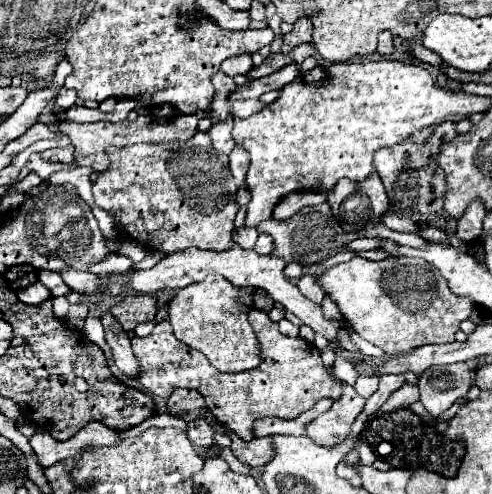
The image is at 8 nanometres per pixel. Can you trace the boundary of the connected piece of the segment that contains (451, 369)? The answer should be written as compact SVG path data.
M468 363L430 367L418 381L420 401L432 417L438 417L458 399L466 397L470 385L472 369L468 367Z

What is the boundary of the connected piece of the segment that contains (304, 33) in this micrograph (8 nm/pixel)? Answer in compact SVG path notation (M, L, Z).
M302 17L294 23L294 29L290 33L284 35L284 43L282 43L282 51L284 53L290 53L296 45L300 43L308 43L312 41L312 21Z

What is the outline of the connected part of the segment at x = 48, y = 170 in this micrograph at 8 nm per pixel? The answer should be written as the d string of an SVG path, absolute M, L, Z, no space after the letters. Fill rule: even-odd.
M32 153L30 155L30 159L28 159L28 163L22 167L22 171L18 173L18 177L14 179L14 181L10 181L8 185L2 185L2 189L6 189L8 191L8 187L12 187L12 185L16 185L18 181L22 181L26 175L30 175L30 173L36 173L42 181L46 181L54 171L60 171L60 169L74 169L76 165L66 165L66 163L52 163L52 161L46 161L46 159L42 159L42 155L40 153Z

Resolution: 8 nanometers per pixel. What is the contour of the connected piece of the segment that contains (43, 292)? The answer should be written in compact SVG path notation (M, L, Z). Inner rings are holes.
M34 283L34 285L28 285L26 289L20 289L16 295L26 305L40 305L42 301L48 299L50 291L42 283Z

